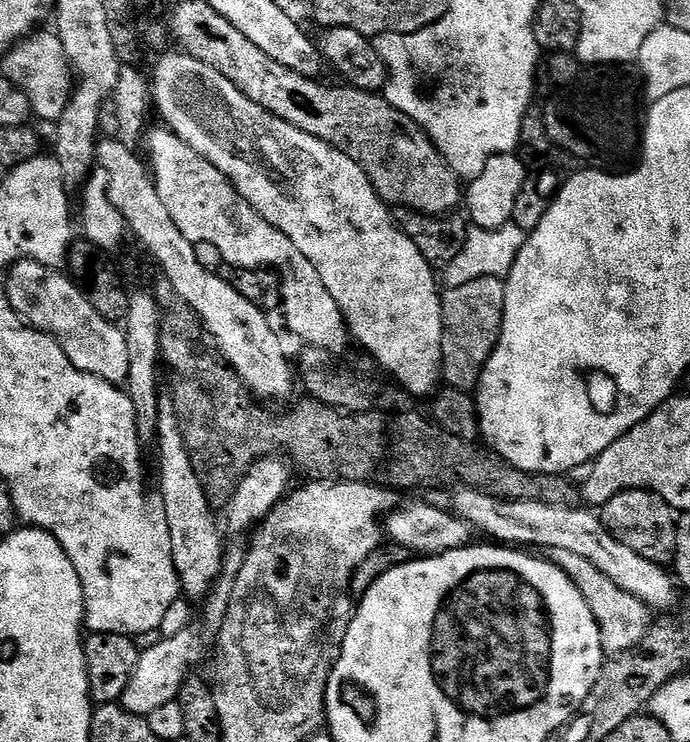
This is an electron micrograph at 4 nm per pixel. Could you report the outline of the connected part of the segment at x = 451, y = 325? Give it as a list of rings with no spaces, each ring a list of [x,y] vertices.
[[[478,278],[466,286],[454,286],[443,293],[442,306],[442,380],[449,388],[471,393],[480,382],[482,370],[500,341],[504,321],[504,280]]]

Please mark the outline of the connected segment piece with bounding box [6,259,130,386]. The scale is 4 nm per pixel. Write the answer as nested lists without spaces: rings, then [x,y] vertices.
[[[23,259],[12,265],[6,277],[10,306],[28,327],[55,338],[77,370],[117,386],[123,385],[130,370],[130,354],[126,354],[123,331],[113,321],[102,318],[102,314],[90,306],[81,285],[62,273],[33,260]]]

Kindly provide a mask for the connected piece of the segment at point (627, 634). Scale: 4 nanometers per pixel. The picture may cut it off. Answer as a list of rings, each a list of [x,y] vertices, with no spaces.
[[[550,549],[546,552],[547,559],[554,566],[558,566],[574,582],[574,586],[582,592],[582,598],[586,600],[586,606],[590,606],[590,614],[600,627],[600,637],[604,647],[604,655],[613,658],[637,647],[646,635],[647,630],[654,623],[653,613],[634,594],[626,594],[622,586],[617,586],[598,567],[594,566],[589,559],[574,554],[573,551]]]

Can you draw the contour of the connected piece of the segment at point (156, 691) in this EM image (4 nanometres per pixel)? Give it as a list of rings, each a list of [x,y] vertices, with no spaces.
[[[199,622],[189,624],[186,630],[182,630],[182,634],[165,636],[157,641],[157,644],[141,651],[134,678],[130,678],[130,686],[126,686],[118,701],[121,708],[135,716],[146,718],[156,707],[177,699],[182,690],[182,682],[195,669],[192,667],[203,658],[204,647],[208,644],[204,628]]]

